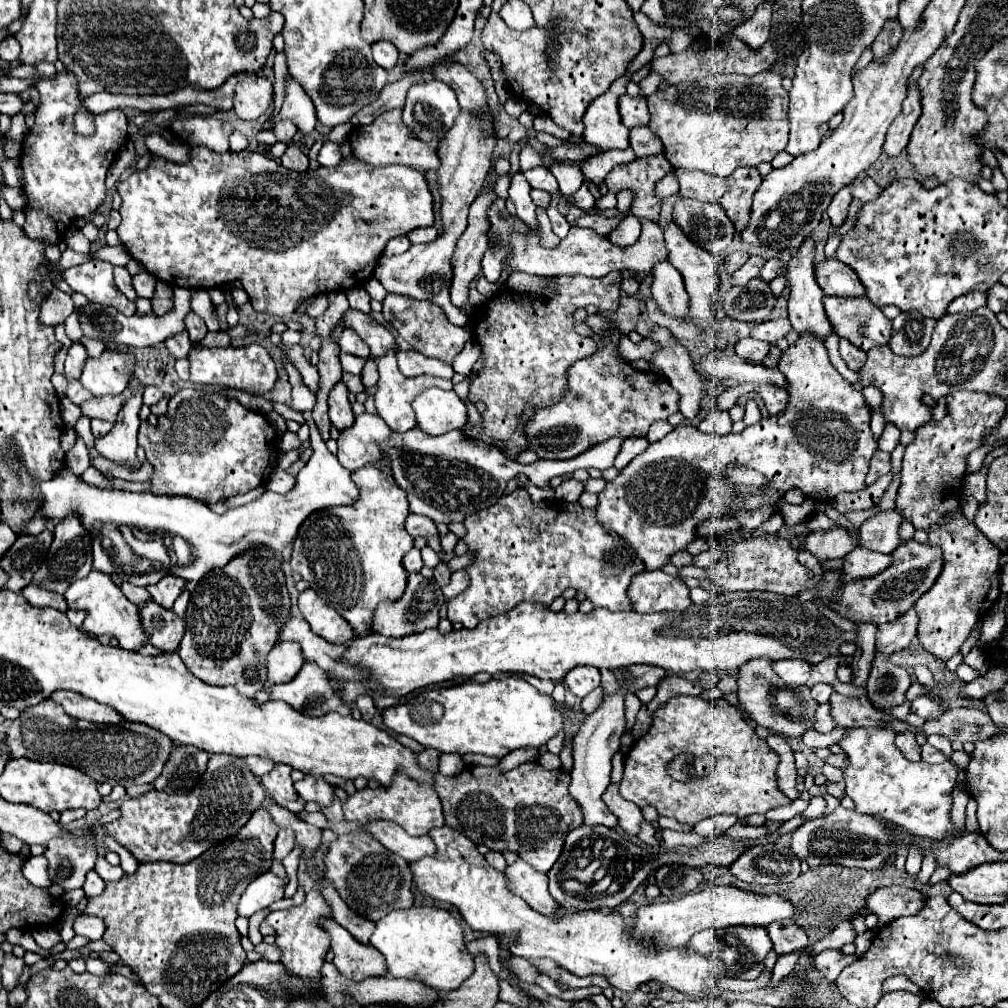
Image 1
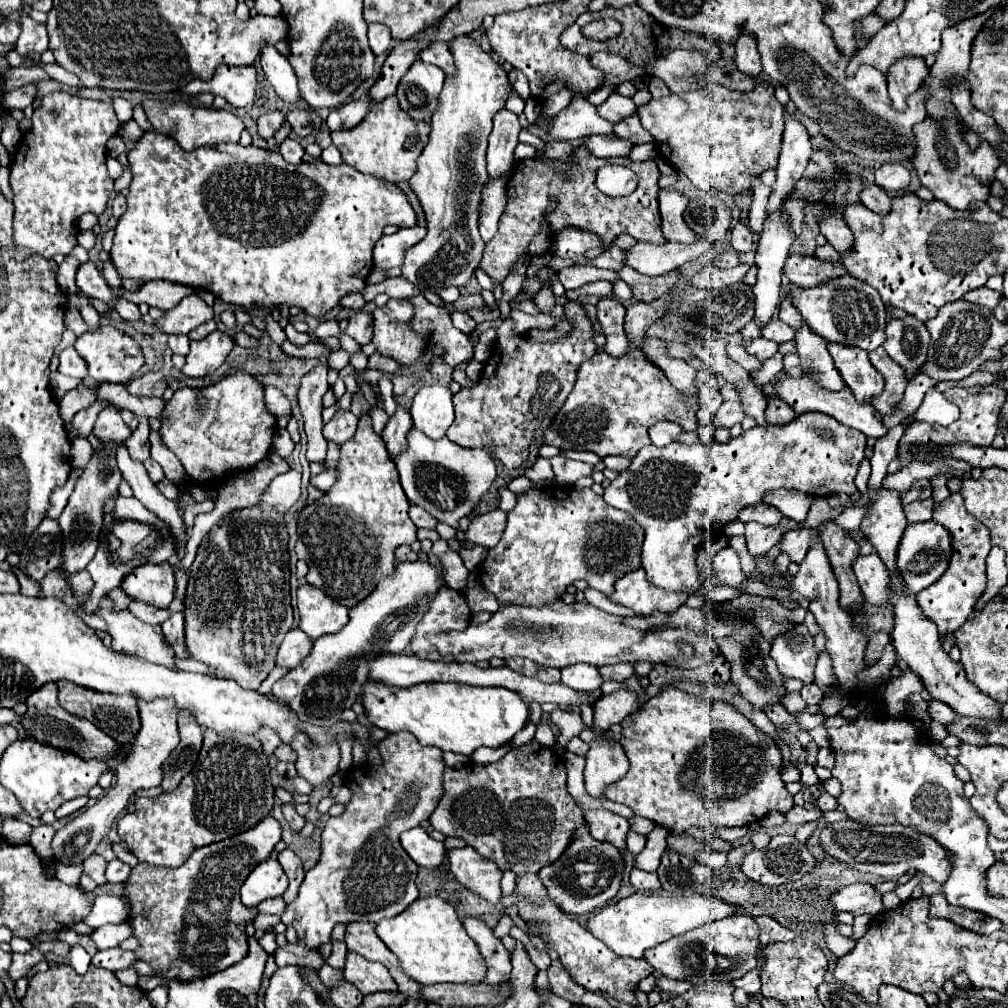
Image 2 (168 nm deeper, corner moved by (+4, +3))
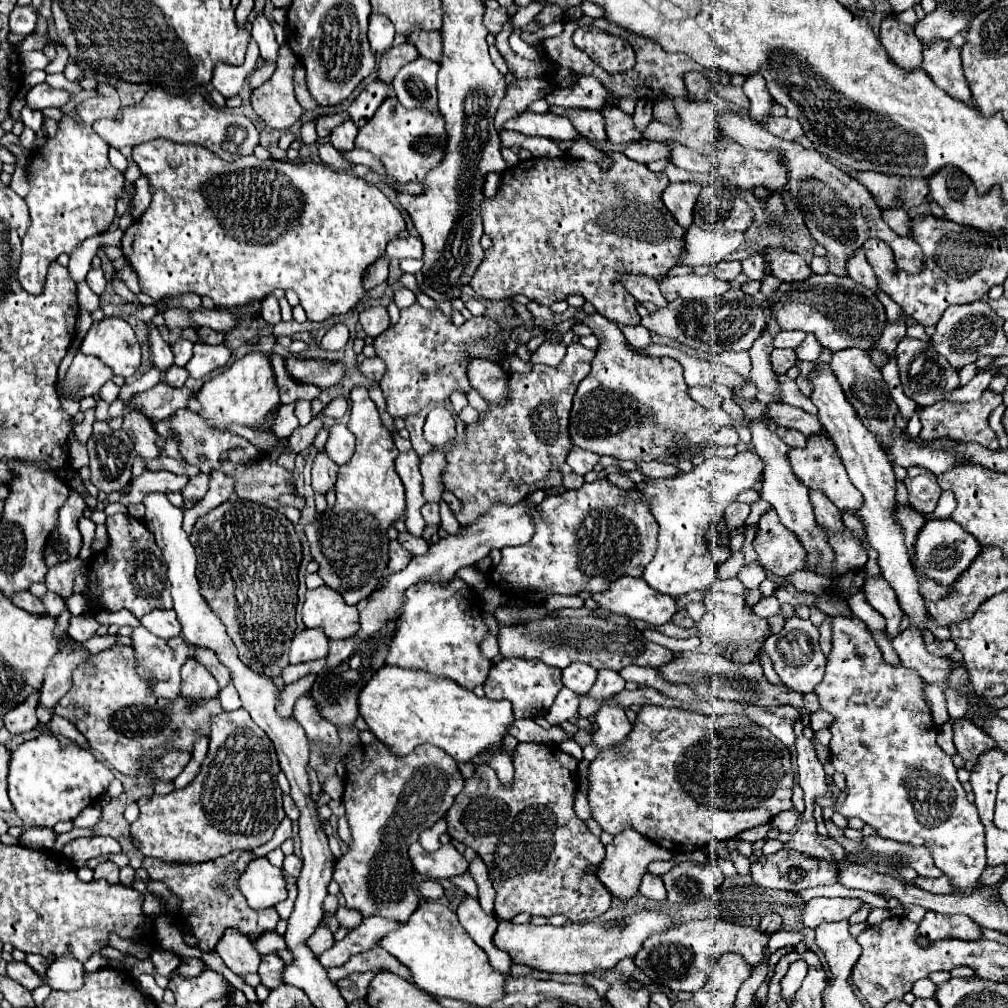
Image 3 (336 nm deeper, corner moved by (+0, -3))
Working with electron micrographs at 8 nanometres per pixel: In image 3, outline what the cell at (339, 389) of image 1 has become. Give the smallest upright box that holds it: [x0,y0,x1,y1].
[326,425,354,465]

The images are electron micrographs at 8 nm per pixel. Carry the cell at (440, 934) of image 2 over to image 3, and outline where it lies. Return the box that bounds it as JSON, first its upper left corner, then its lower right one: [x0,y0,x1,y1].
[380,901,506,1007]

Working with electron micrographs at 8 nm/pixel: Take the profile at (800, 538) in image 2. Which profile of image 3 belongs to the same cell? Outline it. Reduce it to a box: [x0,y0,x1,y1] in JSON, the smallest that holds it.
[754,509,806,577]

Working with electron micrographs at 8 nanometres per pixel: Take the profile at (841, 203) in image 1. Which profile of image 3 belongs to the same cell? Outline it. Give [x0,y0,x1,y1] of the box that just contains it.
[846,249,878,291]

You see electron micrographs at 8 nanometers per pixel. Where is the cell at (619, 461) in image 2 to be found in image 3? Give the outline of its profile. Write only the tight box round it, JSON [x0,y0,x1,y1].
[638,461,680,477]

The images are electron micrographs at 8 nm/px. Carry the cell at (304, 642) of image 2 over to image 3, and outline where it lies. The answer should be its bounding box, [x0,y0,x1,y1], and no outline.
[290,629,328,663]

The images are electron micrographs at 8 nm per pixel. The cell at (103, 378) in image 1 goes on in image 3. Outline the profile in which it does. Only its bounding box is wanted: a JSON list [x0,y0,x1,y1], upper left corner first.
[80,317,140,379]

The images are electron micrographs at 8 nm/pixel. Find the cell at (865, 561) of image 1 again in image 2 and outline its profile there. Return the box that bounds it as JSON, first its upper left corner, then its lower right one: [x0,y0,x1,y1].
[854,553,890,607]

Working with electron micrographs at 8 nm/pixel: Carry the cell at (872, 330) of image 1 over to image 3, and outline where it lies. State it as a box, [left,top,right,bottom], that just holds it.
[772,275,886,351]

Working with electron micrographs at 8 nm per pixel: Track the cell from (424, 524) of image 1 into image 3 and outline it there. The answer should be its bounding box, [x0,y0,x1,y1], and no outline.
[422,503,440,525]

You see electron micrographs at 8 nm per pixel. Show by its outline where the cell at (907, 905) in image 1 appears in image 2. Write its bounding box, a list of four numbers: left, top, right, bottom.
[830,883,884,917]

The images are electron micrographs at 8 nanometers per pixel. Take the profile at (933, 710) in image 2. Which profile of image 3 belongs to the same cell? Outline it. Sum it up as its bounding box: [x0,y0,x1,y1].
[952,719,996,763]

